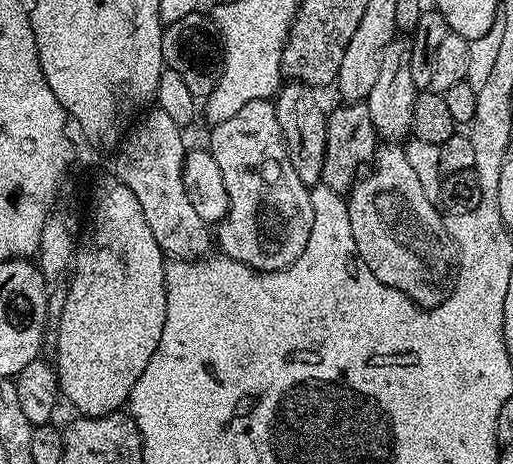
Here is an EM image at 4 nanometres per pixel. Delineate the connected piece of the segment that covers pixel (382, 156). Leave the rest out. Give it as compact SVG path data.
M378 145L377 156L371 163L371 169L354 182L347 201L351 236L357 245L357 254L380 282L403 292L416 306L422 308L432 308L447 300L453 290L455 267L459 262L457 247L446 219L441 219L440 212L433 207L434 199L425 191L423 184L419 184L419 176L415 176L415 168L411 168L400 145Z

